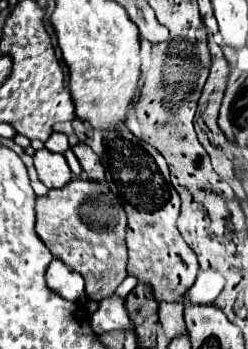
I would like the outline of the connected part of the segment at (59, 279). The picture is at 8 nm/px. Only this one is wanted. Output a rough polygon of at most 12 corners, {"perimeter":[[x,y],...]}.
{"perimeter":[[53,259],[47,287],[71,303],[83,301],[83,277]]}

